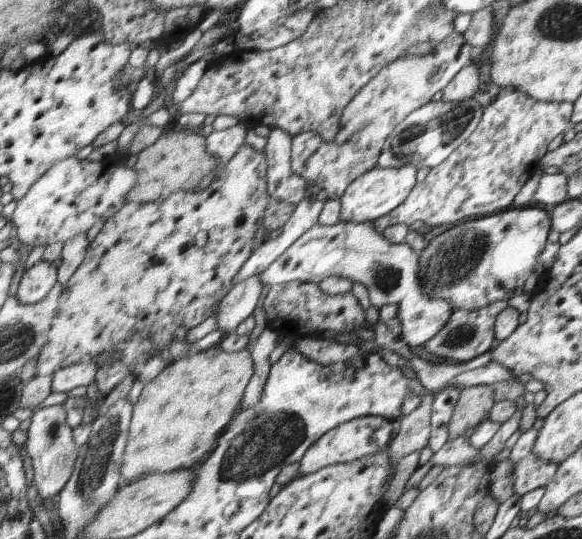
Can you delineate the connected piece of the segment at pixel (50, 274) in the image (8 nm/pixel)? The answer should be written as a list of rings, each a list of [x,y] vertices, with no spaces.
[[[41,259],[27,270],[20,282],[18,299],[25,304],[40,304],[59,282],[59,267]]]

